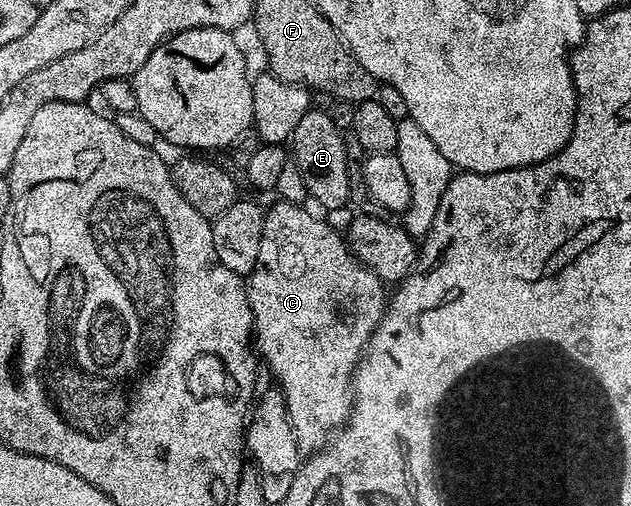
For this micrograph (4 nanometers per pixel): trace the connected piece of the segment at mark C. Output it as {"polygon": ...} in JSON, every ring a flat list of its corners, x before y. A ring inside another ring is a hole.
{"polygon":[[273,201,273,206,267,207,264,223,262,224,262,248,258,248,258,260,252,273,247,275,246,289,248,303,252,309,252,328,254,331,254,350,257,355,268,365,270,373,276,377,275,385,284,393,284,403,288,409,288,419,292,421,292,430,296,433,296,442,301,451,315,452,324,449,333,432,339,431,348,421,348,417,354,413,354,398,352,392,352,373,364,353,364,347,368,344,368,338,376,331,377,324,382,320,386,309,386,286,379,276,370,272,352,255,348,248,345,235,340,234,332,226,327,226,320,218,315,218,310,211,304,210,303,205,294,202]]}

